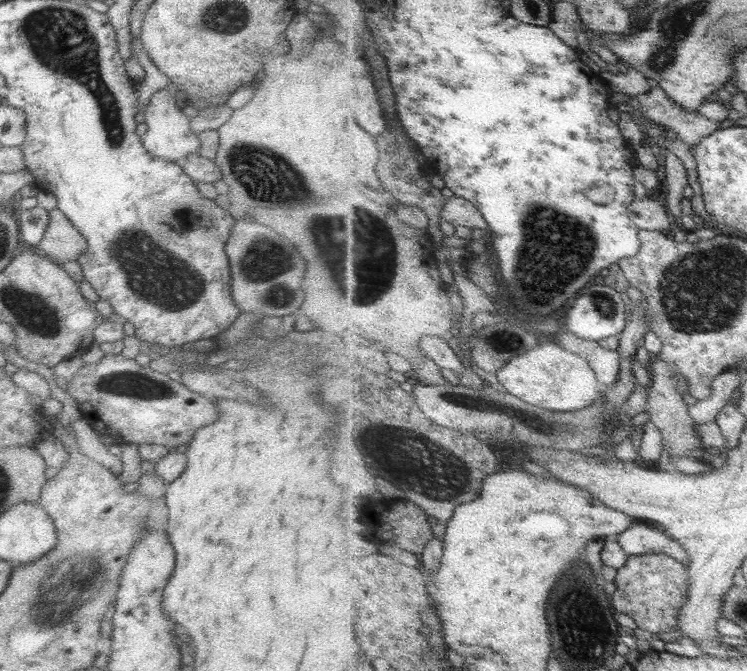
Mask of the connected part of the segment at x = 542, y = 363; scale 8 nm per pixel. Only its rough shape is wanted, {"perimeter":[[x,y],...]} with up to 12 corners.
{"perimeter":[[556,342],[498,373],[508,393],[556,412],[604,393],[589,360]]}

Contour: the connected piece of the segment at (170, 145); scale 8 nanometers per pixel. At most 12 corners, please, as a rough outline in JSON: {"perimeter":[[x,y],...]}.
{"perimeter":[[174,88],[156,91],[142,114],[152,156],[176,160],[199,150]]}

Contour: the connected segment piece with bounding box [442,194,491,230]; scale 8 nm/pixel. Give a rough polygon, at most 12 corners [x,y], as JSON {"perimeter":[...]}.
{"perimeter":[[449,199],[442,218],[454,226],[491,228],[473,202]]}

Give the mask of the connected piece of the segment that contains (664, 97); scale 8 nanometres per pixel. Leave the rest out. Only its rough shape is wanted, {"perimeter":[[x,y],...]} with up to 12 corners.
{"perimeter":[[662,87],[636,96],[653,124],[694,148],[722,124],[690,112]]}

